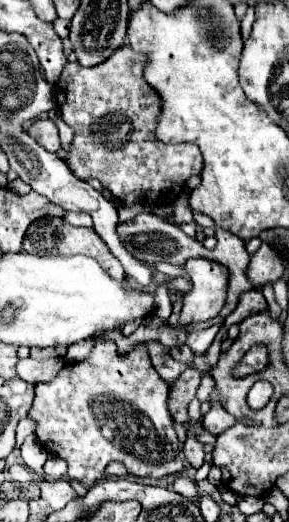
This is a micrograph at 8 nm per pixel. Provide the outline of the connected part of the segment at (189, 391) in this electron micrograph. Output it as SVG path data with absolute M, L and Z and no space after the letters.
M187 368L187 370L177 378L177 382L171 386L169 404L167 404L167 406L169 406L171 418L173 418L177 424L189 422L187 404L189 404L191 398L195 396L199 382L201 382L201 372L197 372L195 368Z

